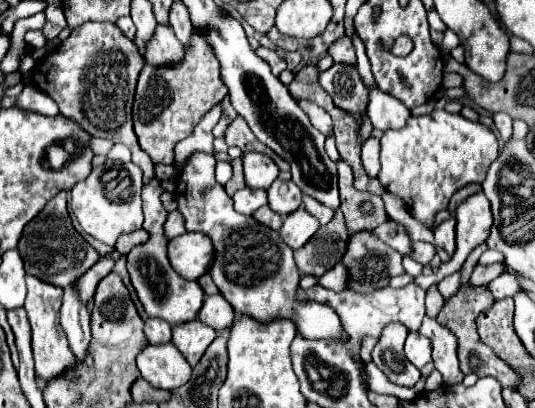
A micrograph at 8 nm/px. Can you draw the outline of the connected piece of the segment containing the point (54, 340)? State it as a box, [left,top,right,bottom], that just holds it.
[25,275,75,381]

